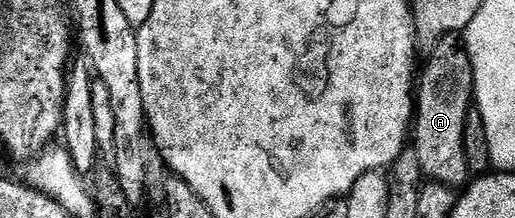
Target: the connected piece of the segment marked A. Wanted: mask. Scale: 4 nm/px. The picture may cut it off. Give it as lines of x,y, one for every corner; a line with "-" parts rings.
451,33
434,47
434,51
427,54
422,72
418,77
418,88
414,93
414,124
410,130
410,145
416,149
418,163
421,164
423,176
429,182
449,187
464,187
469,184
470,174
466,167
466,151
464,140
466,139
466,119
468,113
474,108
474,67
468,54
468,48
464,45
464,38
459,33

